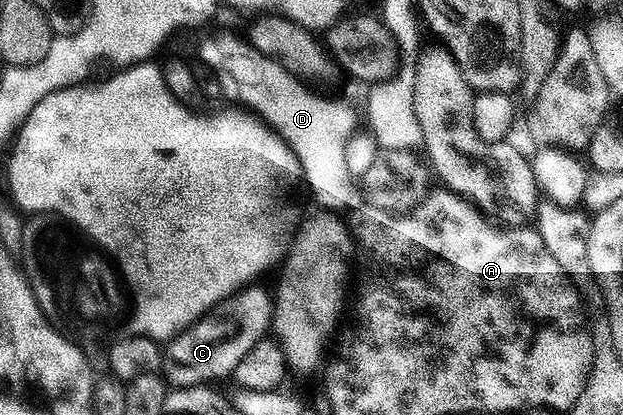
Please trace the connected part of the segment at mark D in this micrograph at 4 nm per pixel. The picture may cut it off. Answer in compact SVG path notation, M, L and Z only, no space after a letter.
M215 33L197 45L197 53L198 49L199 61L215 74L226 100L236 101L239 104L236 106L254 114L291 148L293 155L297 155L303 181L306 188L307 185L311 188L317 206L327 211L360 208L355 196L361 192L361 185L345 163L345 149L357 131L355 109L349 102L314 93L280 61L261 55L261 51L240 36Z

